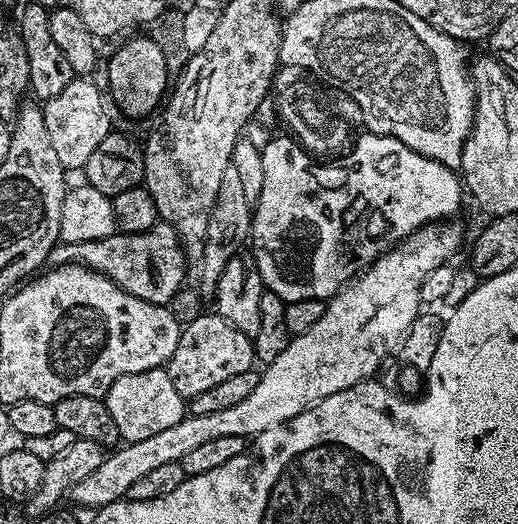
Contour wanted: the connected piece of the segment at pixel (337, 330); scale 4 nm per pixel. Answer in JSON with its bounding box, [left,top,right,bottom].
[68,222,461,508]

